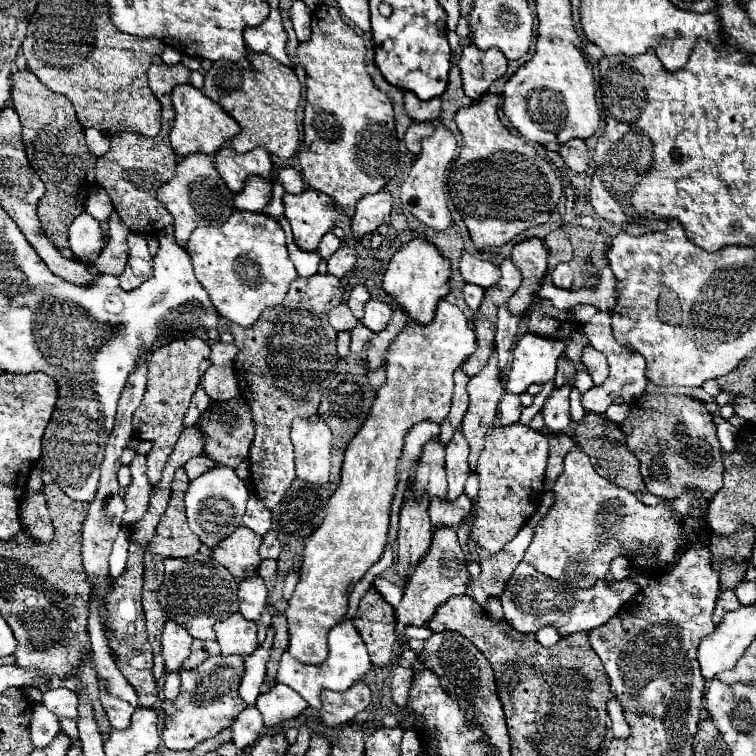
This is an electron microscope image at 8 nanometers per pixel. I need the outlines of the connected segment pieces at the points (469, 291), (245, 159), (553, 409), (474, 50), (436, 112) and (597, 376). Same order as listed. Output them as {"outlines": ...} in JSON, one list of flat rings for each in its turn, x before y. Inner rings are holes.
{"outlines":[[[466,283,464,285,464,299,466,299,466,305,476,311,482,303,482,295,484,295,484,289,480,289,480,285,474,285,474,283]],[[224,147,216,153,216,171,220,173,222,181,232,193,242,193,244,183,250,177,262,177,272,181,274,177,274,167,270,153,264,151,262,147,252,149,250,153,236,153,230,147]],[[574,377,570,383,564,383,562,387,554,389,548,399,542,405,542,417,546,423,546,429,550,433,560,433,566,431,570,425,570,405,568,405,568,395,574,389]],[[474,43,466,45,462,49,460,57,460,75,462,75,462,89,464,93,476,101,480,99,488,87,506,73,508,69,508,59,498,47,492,49,478,49]],[[414,93,404,95,404,109,410,119,414,121,436,121,442,111,442,101,440,99,430,99,430,101,420,101]],[[584,347,582,349,582,365,590,373,594,385,602,385,604,379,608,377,608,361,594,347]]]}

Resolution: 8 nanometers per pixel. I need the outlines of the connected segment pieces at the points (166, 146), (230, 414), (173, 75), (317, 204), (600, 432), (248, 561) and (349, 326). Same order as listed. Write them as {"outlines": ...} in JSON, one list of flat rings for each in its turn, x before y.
{"outlines":[[[122,131,110,137,110,151,98,159,96,181,108,191,114,209,130,231,156,237,174,221,168,209,156,199,156,191,172,179,174,169,176,153,170,145,168,135,160,133,158,137,150,139,134,131]],[[220,401,210,405,210,417,208,419,200,419,200,427,206,431,204,439,206,439,206,447,204,453,214,459,216,463,228,465,228,467,238,467,250,451,252,439,254,439,254,423,252,423,252,415,248,411,246,403,230,403,230,401]],[[166,63,152,65,148,69,148,81,152,93,158,97,162,105,162,111,168,111,166,107,172,107,172,99,170,99,172,87,190,83,190,69,186,69,182,63,178,63,176,67,168,67]],[[308,189,300,195,284,195,284,217,294,231,294,243,302,251,316,251,322,235,334,229,338,211,334,201,320,191]],[[584,415,584,419,576,425,574,431,574,439,576,443,582,447,582,451,590,457,592,467,596,469,598,475,606,477,608,481,616,483,618,487,626,487,630,493,634,493,644,505,662,505,666,501,654,497,642,481,642,475,638,471,638,459,632,455,632,451,628,451,628,447,624,445,624,433,618,429,616,423,604,419,602,415]],[[238,527,230,537,222,539,212,549,212,559,224,565,236,581,248,579,256,575,260,565,258,549,262,545,262,537,256,535,248,527]],[[340,303,328,313,328,321,336,331,352,331,358,325,358,319,352,315,346,303]]]}

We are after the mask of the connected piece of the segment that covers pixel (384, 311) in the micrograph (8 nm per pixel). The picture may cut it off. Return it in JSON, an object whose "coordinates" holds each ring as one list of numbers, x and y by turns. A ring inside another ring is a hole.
{"coordinates":[[372,297,368,303,366,303,366,315,364,315,364,319,362,319,362,323,370,329,370,331,374,331,374,333,378,333,378,331,382,331,384,327,386,327,386,323,388,323,388,319,390,319,390,315,392,315,392,307,386,303,386,301,380,301,380,299,376,299,376,297]]}

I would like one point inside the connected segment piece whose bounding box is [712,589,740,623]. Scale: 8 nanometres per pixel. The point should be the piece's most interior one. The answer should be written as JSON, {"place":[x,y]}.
{"place":[726,601]}

